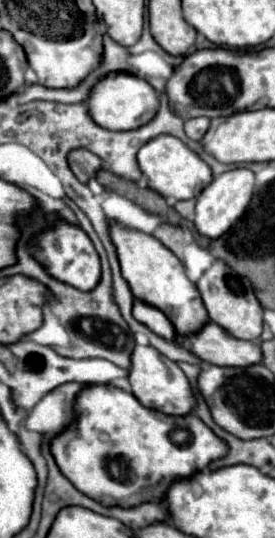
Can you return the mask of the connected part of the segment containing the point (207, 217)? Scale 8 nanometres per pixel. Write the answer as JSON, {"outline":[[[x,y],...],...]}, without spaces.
{"outline":[[[237,167],[231,171],[225,171],[213,179],[213,183],[197,197],[197,217],[195,217],[195,227],[201,235],[217,239],[223,233],[231,229],[231,225],[245,213],[255,189],[255,173],[245,167]]]}

